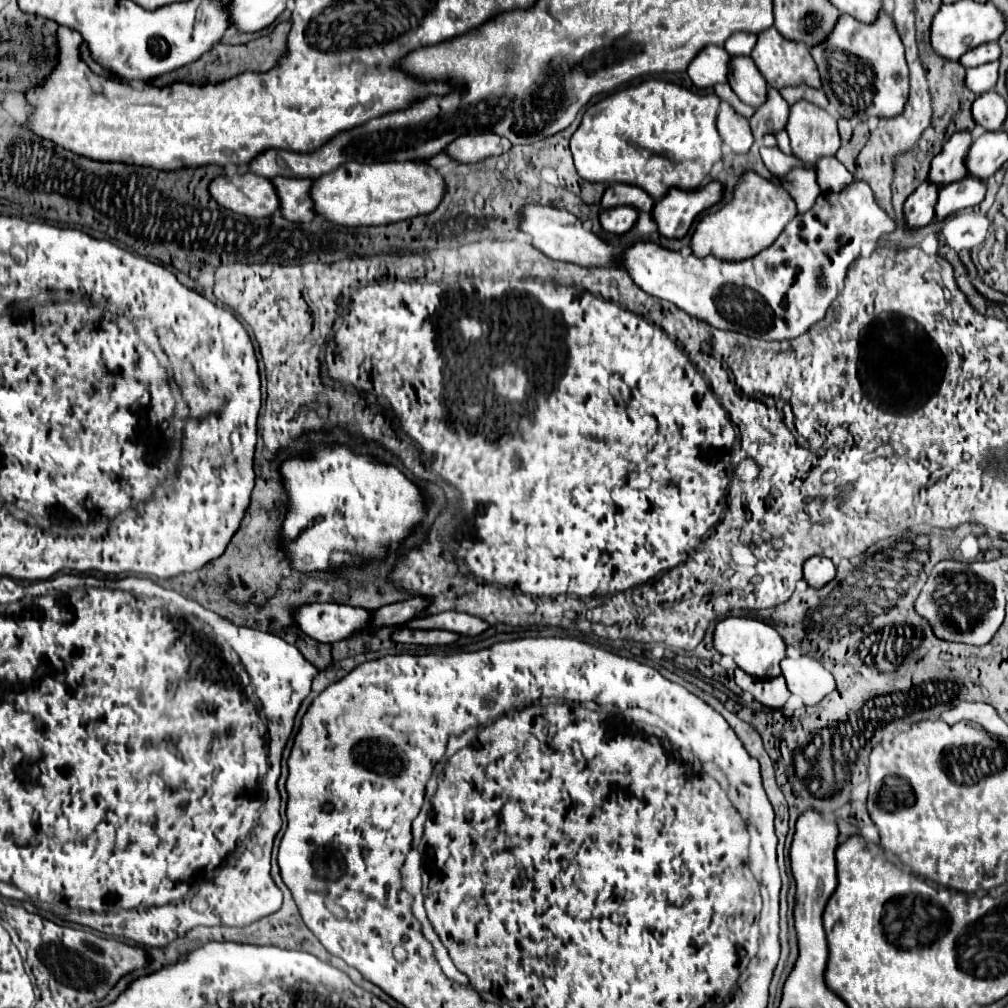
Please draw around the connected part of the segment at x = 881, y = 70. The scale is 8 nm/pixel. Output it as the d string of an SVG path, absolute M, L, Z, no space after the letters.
M880 13L878 21L872 25L864 25L848 15L840 17L840 21L836 23L836 29L832 31L832 37L828 37L828 41L824 45L818 45L816 49L812 49L812 57L818 65L818 71L824 81L828 81L828 63L826 63L828 51L842 51L848 55L856 55L860 61L868 63L870 69L874 71L874 99L872 99L870 109L866 109L866 117L862 117L862 119L858 117L858 121L866 121L868 117L892 119L904 111L908 97L910 97L908 65L904 59L904 45L900 41L900 37L892 25L892 17L888 13Z

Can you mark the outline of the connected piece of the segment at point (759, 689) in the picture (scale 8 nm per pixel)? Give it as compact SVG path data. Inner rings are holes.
M736 669L736 685L742 691L748 691L754 695L756 701L760 701L764 707L784 707L784 703L790 697L790 691L786 687L784 677L774 677L774 679L756 679L752 675L742 673L742 669Z

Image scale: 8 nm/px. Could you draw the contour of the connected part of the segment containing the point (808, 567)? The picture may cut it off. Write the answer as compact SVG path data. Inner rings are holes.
M810 557L804 563L804 579L814 589L824 587L830 579L834 579L834 575L836 575L836 567L826 557Z

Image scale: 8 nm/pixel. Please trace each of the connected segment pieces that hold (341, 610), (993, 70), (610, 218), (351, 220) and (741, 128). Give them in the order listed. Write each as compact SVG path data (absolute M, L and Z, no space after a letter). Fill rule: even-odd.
M314 603L296 611L300 629L320 643L336 643L370 625L370 611L338 603Z
M998 61L992 63L984 63L980 67L968 69L966 71L966 85L968 89L972 89L976 95L982 95L990 89L994 89L996 81L998 81Z
M612 207L612 209L602 209L600 211L600 225L616 235L626 233L638 219L636 209L628 207Z
M350 161L336 171L318 177L312 183L310 199L314 213L340 227L390 225L416 215L432 213L444 195L444 179L436 169L428 169L422 161L404 163L358 163Z
M726 101L720 103L716 129L722 137L722 143L726 143L734 153L748 153L748 149L754 143L748 119L738 115Z

